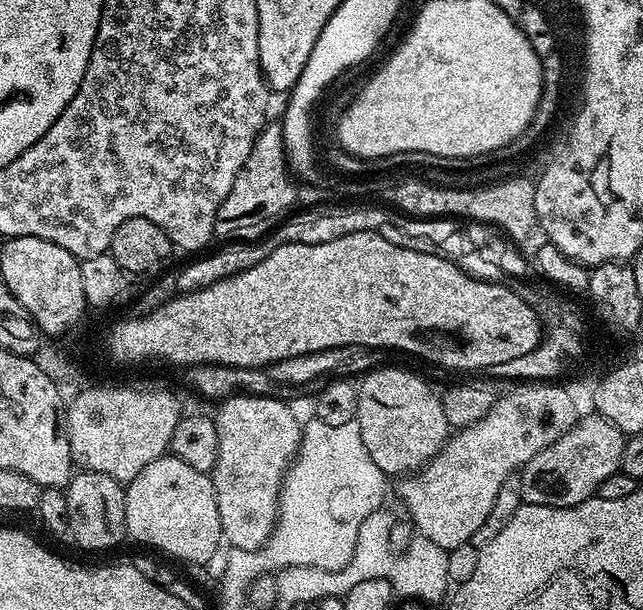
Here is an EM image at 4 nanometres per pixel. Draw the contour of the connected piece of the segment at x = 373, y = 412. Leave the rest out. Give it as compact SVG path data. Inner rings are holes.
M377 366L371 372L359 377L356 393L358 394L358 410L356 425L362 430L362 442L370 458L374 458L374 466L382 470L385 477L403 477L405 474L419 472L428 461L438 454L438 450L448 440L450 426L446 422L446 414L442 410L442 399L420 376L407 372L404 368L384 368Z

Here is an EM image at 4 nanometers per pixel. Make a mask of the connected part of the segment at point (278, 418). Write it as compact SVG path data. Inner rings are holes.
M232 394L228 399L219 401L217 412L214 412L216 429L218 430L218 458L214 462L210 473L214 494L218 498L218 522L220 523L220 534L223 543L229 549L237 548L253 552L258 550L270 538L270 534L276 525L276 513L280 507L280 487L284 484L284 473L288 471L291 463L296 458L296 451L300 448L300 437L302 435L301 421L296 421L296 416L280 400L275 400L272 394Z

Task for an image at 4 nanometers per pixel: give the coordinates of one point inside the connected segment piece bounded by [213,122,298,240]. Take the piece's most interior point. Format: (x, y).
(264, 188)

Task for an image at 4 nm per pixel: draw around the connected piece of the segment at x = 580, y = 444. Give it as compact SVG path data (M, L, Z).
M581 415L576 424L566 430L550 446L546 446L524 465L520 476L520 500L526 504L541 504L555 508L569 508L596 496L598 486L620 471L625 433L618 430L604 416Z

